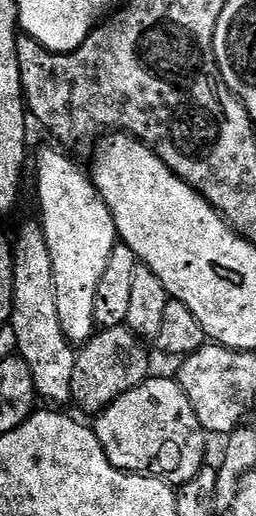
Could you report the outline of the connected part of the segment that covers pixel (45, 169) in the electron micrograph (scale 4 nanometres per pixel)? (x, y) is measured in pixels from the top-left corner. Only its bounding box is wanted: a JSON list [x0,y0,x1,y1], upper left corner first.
[39,147,117,346]

